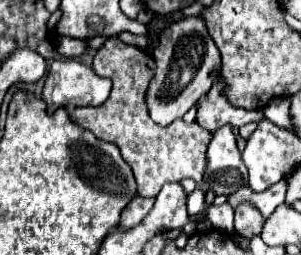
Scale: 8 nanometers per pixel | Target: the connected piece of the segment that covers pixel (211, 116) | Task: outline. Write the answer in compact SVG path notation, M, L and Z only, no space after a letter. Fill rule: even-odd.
M222 76L216 80L216 84L212 86L212 90L200 98L198 102L198 116L196 122L202 128L208 128L210 132L216 132L220 126L224 124L232 124L234 128L240 128L248 122L260 122L264 118L262 110L242 110L242 108L234 108L230 106L230 102L224 96L224 88L226 84Z

